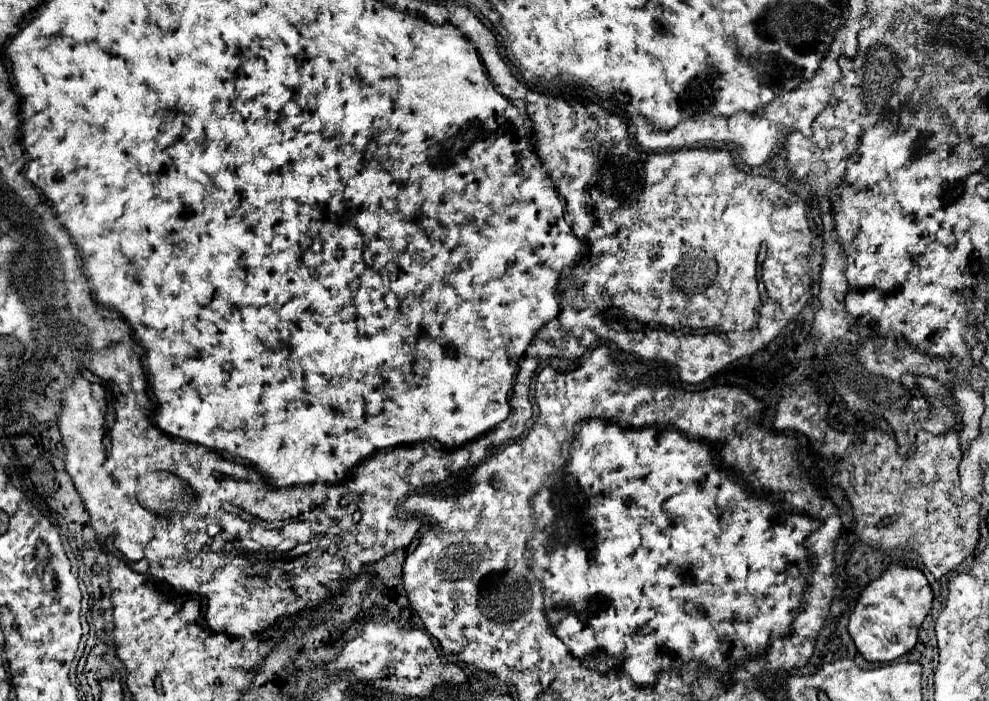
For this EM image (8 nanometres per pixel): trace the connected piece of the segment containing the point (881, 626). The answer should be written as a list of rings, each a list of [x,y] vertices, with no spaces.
[[[891,564],[881,578],[869,582],[861,592],[855,610],[849,618],[849,634],[859,650],[859,654],[867,662],[891,662],[903,654],[907,654],[917,644],[917,634],[921,622],[931,610],[933,592],[929,588],[923,572],[913,570],[909,566]]]

